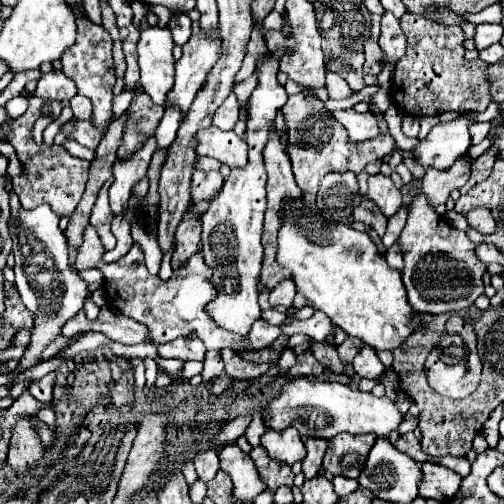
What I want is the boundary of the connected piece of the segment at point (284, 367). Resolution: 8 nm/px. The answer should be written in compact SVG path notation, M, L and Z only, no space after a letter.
M289 348L282 352L280 359L278 360L278 369L280 374L287 372L296 363L296 355Z

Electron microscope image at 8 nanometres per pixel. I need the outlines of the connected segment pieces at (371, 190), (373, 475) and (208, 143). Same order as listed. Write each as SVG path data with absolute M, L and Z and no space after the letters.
M380 173L370 175L370 179L368 179L368 199L374 201L386 217L396 215L396 211L402 207L400 189L394 187L390 177L384 177Z
M376 439L374 447L370 449L370 455L366 459L366 465L358 477L360 487L366 487L374 493L374 497L390 503L410 503L414 497L420 497L418 483L422 479L422 463L414 461L412 457L400 453L388 439Z
M212 125L196 133L196 153L214 157L232 169L246 165L246 149L246 141L234 131L222 131Z

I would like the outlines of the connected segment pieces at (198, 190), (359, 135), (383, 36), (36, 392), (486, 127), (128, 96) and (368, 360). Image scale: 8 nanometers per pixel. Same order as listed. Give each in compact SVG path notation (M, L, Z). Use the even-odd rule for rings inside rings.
M194 171L192 175L192 199L194 203L200 201L210 201L214 199L214 195L220 191L224 183L224 177L220 175L220 171Z
M344 109L344 111L334 111L334 117L336 117L336 121L340 121L346 127L348 137L354 143L372 139L372 137L376 137L380 133L376 117L370 111L358 113L354 109Z
M384 13L382 17L382 33L380 33L380 47L388 57L388 63L396 63L404 49L406 49L406 39L404 33L398 25L398 19L392 13Z
M48 373L48 375L42 377L40 381L34 381L34 383L32 383L32 397L38 399L38 401L42 401L42 403L52 401L54 383L56 383L56 373Z
M490 122L470 123L468 131L470 132L471 144L477 145L486 137L486 133L490 131Z
M122 91L120 95L114 97L114 105L112 105L112 109L114 109L114 113L116 113L114 121L116 121L118 117L122 117L122 113L128 109L130 101L132 101L132 91Z
M360 345L360 347L358 347L358 355L354 357L352 367L354 367L354 373L356 373L356 375L366 377L366 379L376 379L378 375L384 373L382 361L378 359L376 351L370 349L368 345Z

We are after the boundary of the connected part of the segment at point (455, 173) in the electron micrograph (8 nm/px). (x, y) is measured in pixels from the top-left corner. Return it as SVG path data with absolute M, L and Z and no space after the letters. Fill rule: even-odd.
M460 157L448 171L426 169L426 175L420 183L420 189L428 195L432 205L446 203L454 189L460 189L470 179L470 163L468 157Z

